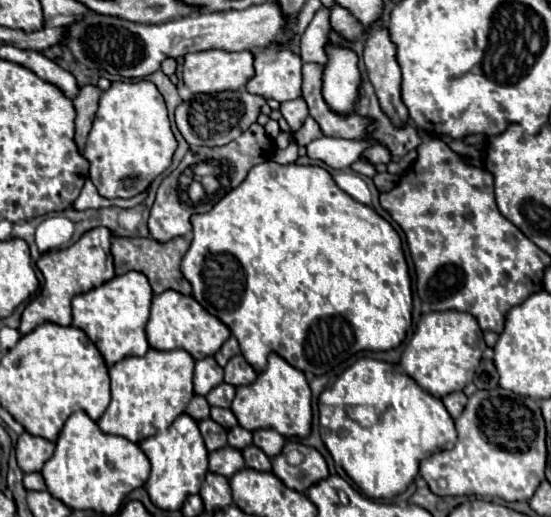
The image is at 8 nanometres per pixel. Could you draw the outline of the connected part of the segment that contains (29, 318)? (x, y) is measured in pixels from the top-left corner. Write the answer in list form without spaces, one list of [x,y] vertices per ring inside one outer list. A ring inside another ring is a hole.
[[[98,226],[98,228],[92,228],[92,230],[84,232],[80,236],[80,240],[74,242],[72,246],[68,246],[64,250],[44,252],[40,256],[36,266],[44,276],[44,286],[42,286],[40,294],[24,308],[22,324],[18,328],[20,334],[32,332],[42,322],[56,322],[60,326],[72,324],[70,300],[76,294],[88,292],[90,288],[100,286],[100,284],[104,284],[104,282],[108,282],[110,278],[116,276],[112,252],[110,252],[110,240],[112,240],[112,232],[106,226]]]

